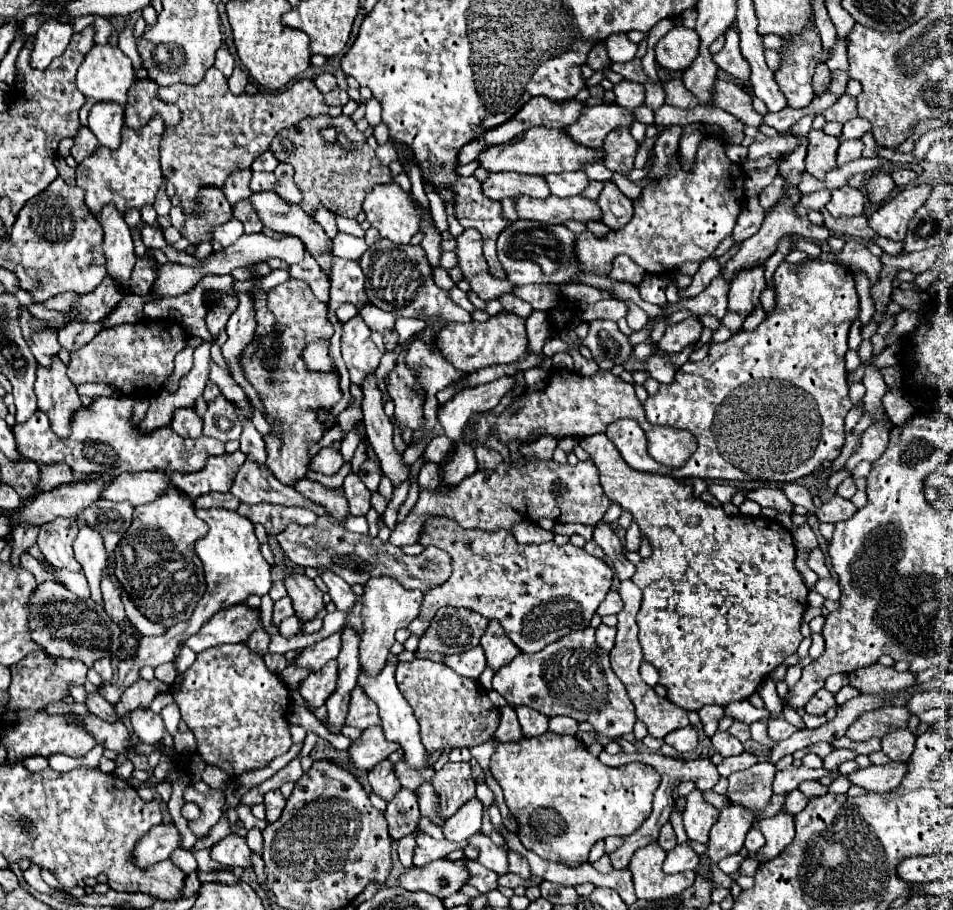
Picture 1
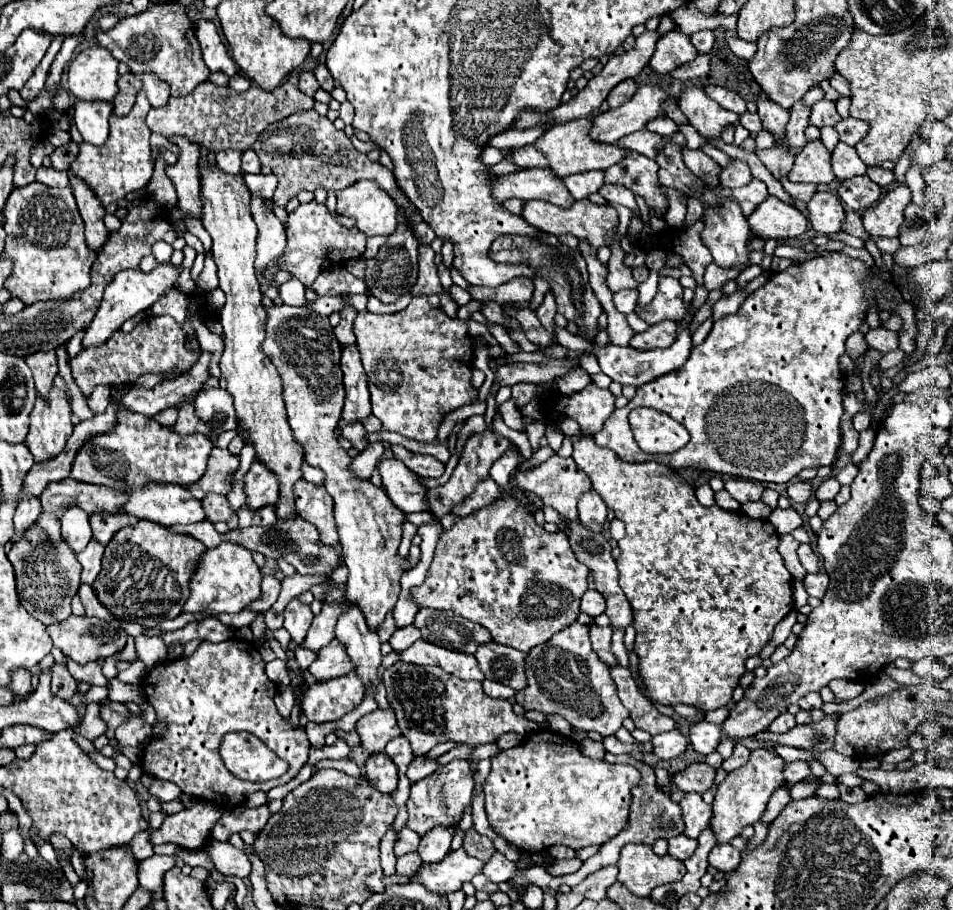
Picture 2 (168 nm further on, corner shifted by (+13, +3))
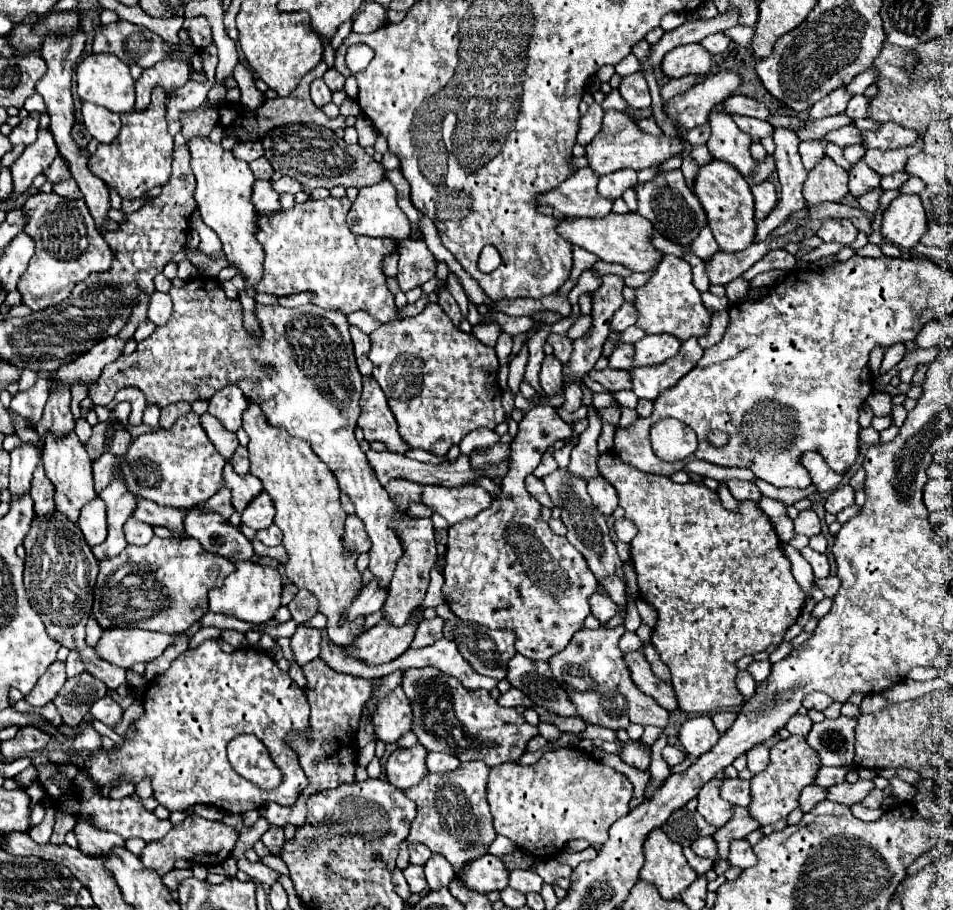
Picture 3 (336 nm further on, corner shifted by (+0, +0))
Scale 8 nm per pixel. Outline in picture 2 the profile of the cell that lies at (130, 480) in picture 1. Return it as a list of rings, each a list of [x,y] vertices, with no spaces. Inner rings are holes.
[[[149,483],[149,487],[131,489],[125,511],[129,515],[149,519],[165,527],[207,519],[201,501],[197,501],[187,487],[157,483]]]

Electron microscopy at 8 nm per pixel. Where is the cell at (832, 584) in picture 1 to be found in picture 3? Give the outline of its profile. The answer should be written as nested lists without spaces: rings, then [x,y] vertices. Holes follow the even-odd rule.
[[[826,576],[822,580],[816,580],[816,586],[826,594],[826,598],[834,598],[838,588],[840,588],[840,578],[838,576]]]

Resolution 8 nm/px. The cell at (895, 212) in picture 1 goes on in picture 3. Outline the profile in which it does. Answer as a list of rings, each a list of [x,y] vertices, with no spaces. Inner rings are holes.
[[[900,194],[882,214],[880,234],[902,250],[912,250],[924,232],[926,214],[918,194]]]

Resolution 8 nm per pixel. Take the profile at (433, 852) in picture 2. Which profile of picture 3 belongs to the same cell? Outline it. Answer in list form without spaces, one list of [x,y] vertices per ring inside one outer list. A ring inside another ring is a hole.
[[[432,854],[432,858],[424,866],[424,872],[426,872],[426,880],[428,880],[430,890],[446,888],[456,876],[450,862],[446,862],[446,858],[442,858],[440,854]]]

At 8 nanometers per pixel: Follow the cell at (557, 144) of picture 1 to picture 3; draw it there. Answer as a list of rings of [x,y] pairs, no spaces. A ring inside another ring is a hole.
[[[606,110],[604,112],[604,120],[602,120],[602,128],[596,134],[596,138],[586,146],[586,158],[588,158],[588,166],[594,170],[594,174],[604,176],[622,168],[632,168],[632,170],[642,170],[654,164],[660,164],[664,160],[668,160],[670,156],[680,154],[682,146],[680,146],[680,138],[682,132],[678,132],[674,138],[668,136],[652,136],[642,132],[624,112],[616,112],[616,110]]]

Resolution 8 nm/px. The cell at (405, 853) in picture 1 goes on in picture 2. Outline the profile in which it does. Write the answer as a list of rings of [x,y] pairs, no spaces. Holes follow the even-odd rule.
[[[403,827],[403,831],[397,835],[397,843],[395,843],[395,855],[407,855],[411,851],[417,851],[419,845],[419,835],[415,831],[409,831],[409,827]]]

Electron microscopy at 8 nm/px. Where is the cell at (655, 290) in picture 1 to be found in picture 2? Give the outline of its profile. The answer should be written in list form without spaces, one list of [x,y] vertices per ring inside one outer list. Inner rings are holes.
[[[621,289],[619,293],[613,295],[613,303],[619,313],[623,313],[623,315],[633,313],[633,309],[637,305],[637,289]]]

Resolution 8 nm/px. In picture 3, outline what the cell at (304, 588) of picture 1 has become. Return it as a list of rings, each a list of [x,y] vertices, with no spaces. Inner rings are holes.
[[[300,624],[296,634],[292,636],[292,644],[290,644],[296,662],[300,666],[304,666],[312,658],[318,658],[320,656],[320,642],[322,642],[320,628],[310,628],[306,624]]]

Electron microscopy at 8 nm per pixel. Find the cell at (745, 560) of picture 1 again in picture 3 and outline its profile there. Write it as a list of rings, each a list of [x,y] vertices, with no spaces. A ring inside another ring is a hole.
[[[606,452],[598,456],[598,470],[600,474],[616,488],[616,494],[620,498],[620,506],[626,510],[626,518],[632,520],[638,528],[638,534],[634,536],[634,540],[630,542],[630,554],[632,554],[632,564],[636,568],[636,582],[638,582],[638,596],[656,608],[658,612],[658,624],[652,628],[652,644],[656,648],[656,652],[660,654],[662,662],[670,668],[672,672],[672,686],[678,698],[678,708],[684,712],[692,712],[692,714],[716,714],[722,708],[736,708],[744,704],[744,696],[740,696],[734,678],[738,674],[738,666],[736,662],[750,654],[758,654],[764,652],[768,646],[772,644],[780,644],[784,640],[786,630],[796,622],[796,618],[802,614],[802,606],[804,606],[804,592],[798,586],[798,582],[792,576],[792,566],[790,560],[784,556],[784,550],[780,546],[780,538],[776,534],[776,530],[772,528],[770,518],[758,508],[758,504],[754,502],[740,502],[740,510],[738,512],[728,512],[722,508],[720,498],[714,490],[706,488],[704,484],[676,484],[672,482],[670,476],[660,476],[660,474],[650,474],[650,472],[642,472],[636,470],[628,464],[624,464],[616,454]]]

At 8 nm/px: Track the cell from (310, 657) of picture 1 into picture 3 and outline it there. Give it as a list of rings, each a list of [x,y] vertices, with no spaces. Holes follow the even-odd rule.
[[[372,578],[372,580],[368,582],[368,586],[364,586],[364,588],[358,592],[358,596],[356,596],[354,602],[350,604],[350,608],[342,614],[340,622],[342,622],[342,624],[354,622],[354,620],[360,618],[360,616],[368,616],[368,614],[380,610],[382,604],[384,604],[384,600],[386,600],[386,596],[388,596],[388,592],[382,590],[382,588],[378,588],[378,580]]]

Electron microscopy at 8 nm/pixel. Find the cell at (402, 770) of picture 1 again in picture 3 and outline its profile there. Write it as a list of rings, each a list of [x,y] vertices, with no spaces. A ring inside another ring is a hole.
[[[428,752],[428,758],[426,758],[426,766],[428,766],[428,772],[452,772],[460,766],[460,760],[454,758],[452,754],[444,754],[444,752]]]

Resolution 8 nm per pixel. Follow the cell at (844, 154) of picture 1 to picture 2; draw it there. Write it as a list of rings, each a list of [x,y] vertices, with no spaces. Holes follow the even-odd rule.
[[[837,143],[835,151],[833,151],[833,159],[831,159],[835,177],[839,181],[857,177],[857,175],[865,175],[867,167],[865,163],[861,163],[861,159],[857,159],[857,153],[853,147],[845,145],[845,143]]]

